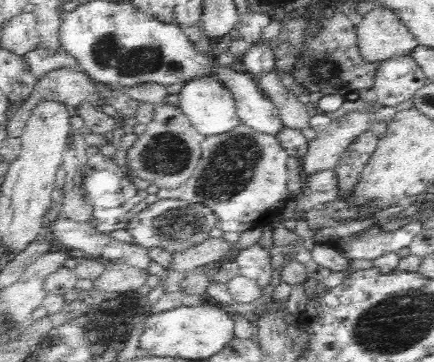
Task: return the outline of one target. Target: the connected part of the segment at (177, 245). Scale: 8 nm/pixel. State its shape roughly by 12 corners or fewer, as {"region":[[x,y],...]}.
{"region":[[158,200],[131,219],[140,246],[176,253],[216,225],[201,203]]}

